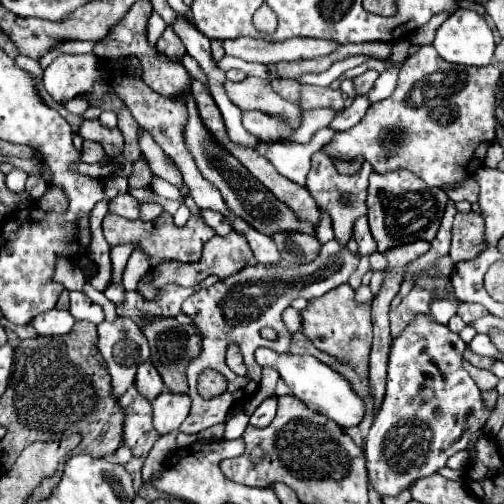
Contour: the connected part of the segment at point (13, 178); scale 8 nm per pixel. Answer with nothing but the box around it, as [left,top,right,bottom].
[5,169,27,191]

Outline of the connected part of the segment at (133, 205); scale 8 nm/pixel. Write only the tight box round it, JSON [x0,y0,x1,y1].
[113,195,141,219]

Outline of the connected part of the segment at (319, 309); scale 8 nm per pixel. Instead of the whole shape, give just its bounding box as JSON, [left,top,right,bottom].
[301,283,371,377]

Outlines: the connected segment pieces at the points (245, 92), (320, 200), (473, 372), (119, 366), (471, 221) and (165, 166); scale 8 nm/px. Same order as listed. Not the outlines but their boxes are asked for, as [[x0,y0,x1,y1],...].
[[225,77,301,129],[307,151,371,243],[463,361,499,391],[97,317,149,399],[451,211,483,263],[139,131,185,187]]

